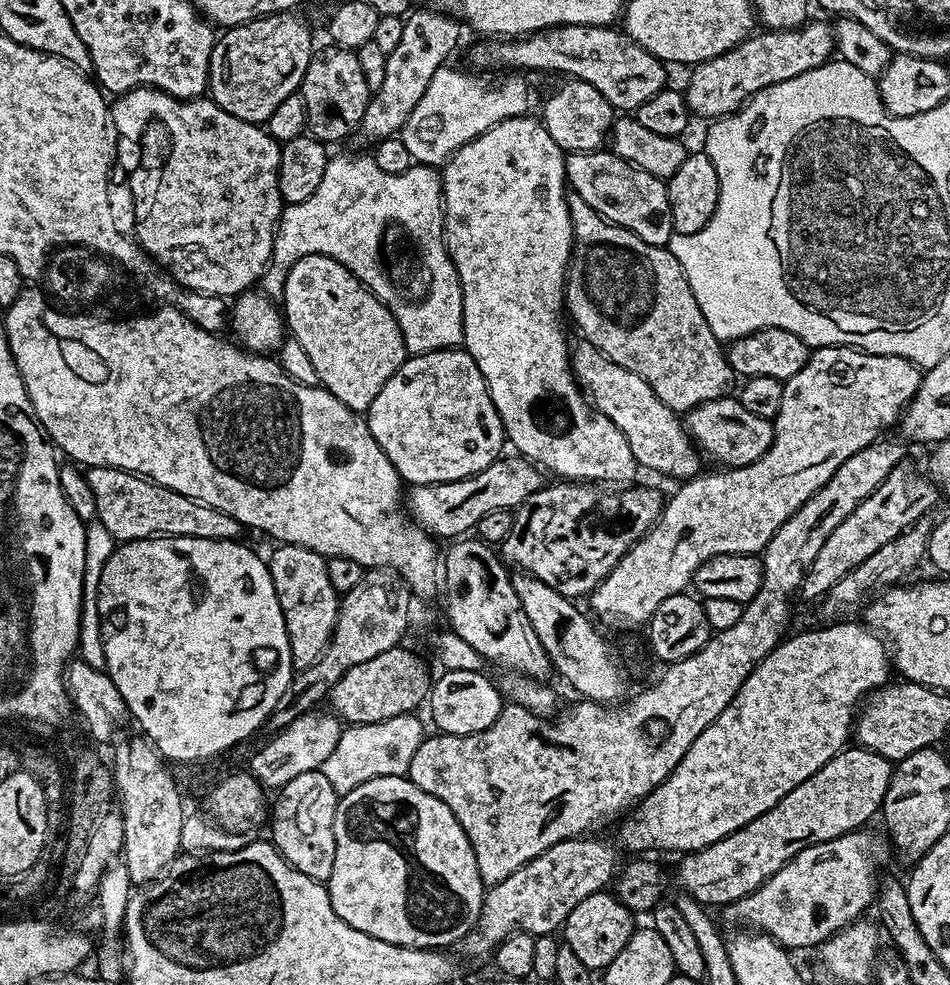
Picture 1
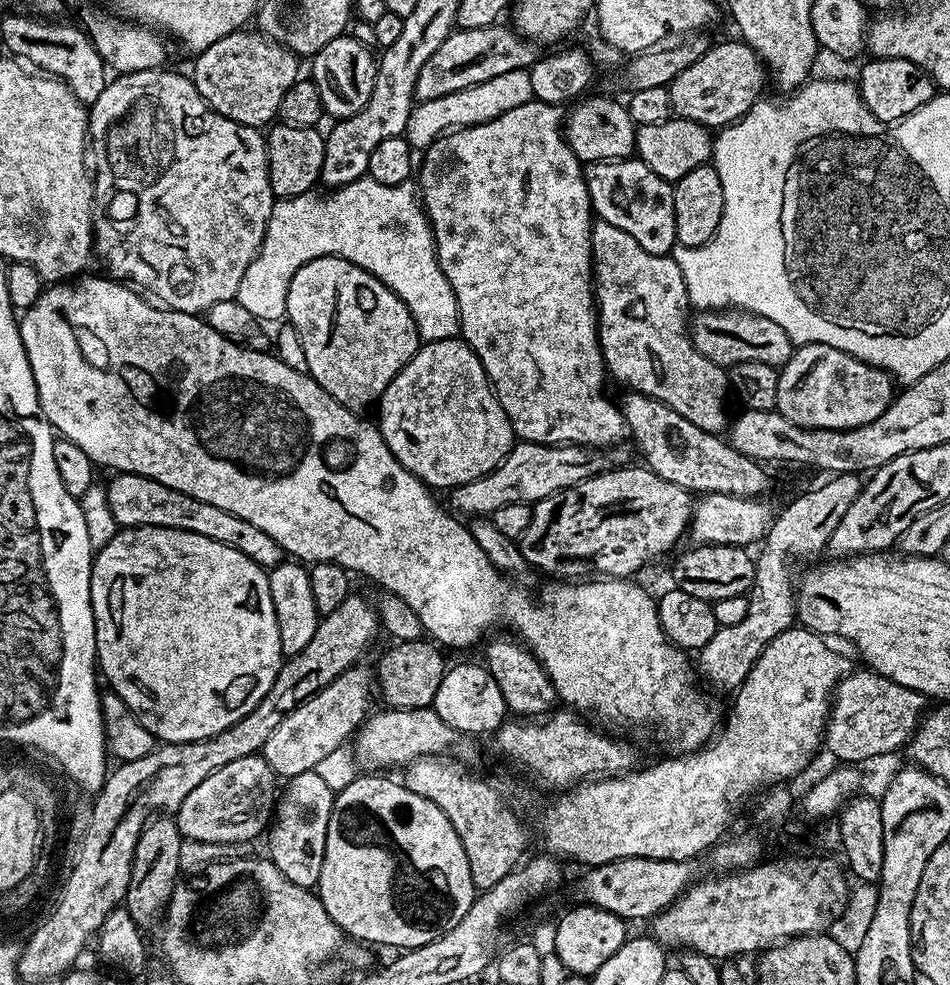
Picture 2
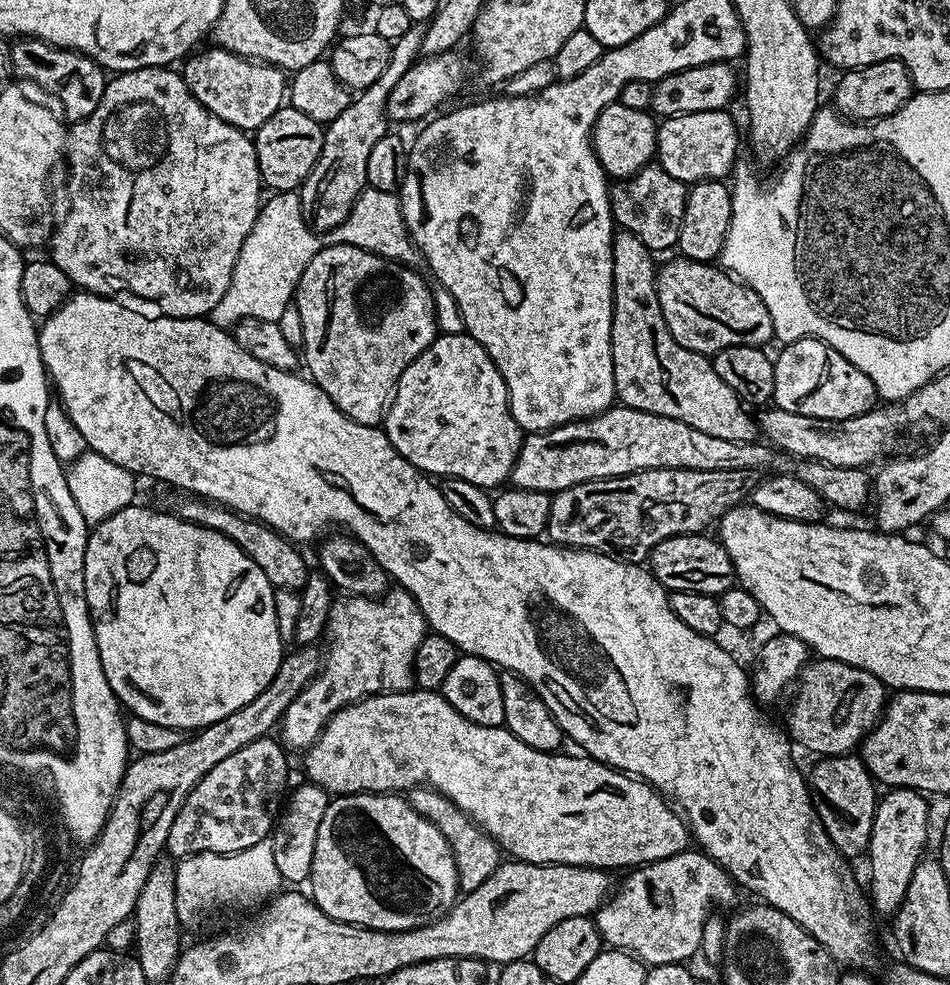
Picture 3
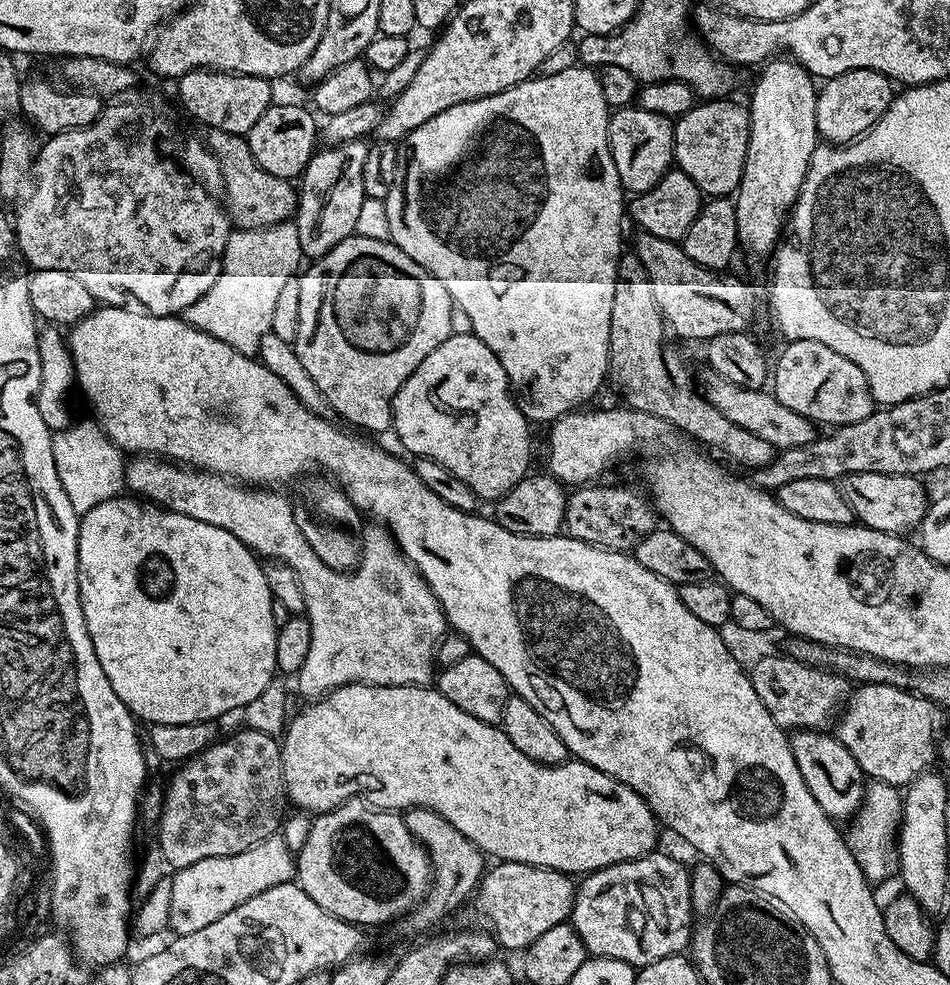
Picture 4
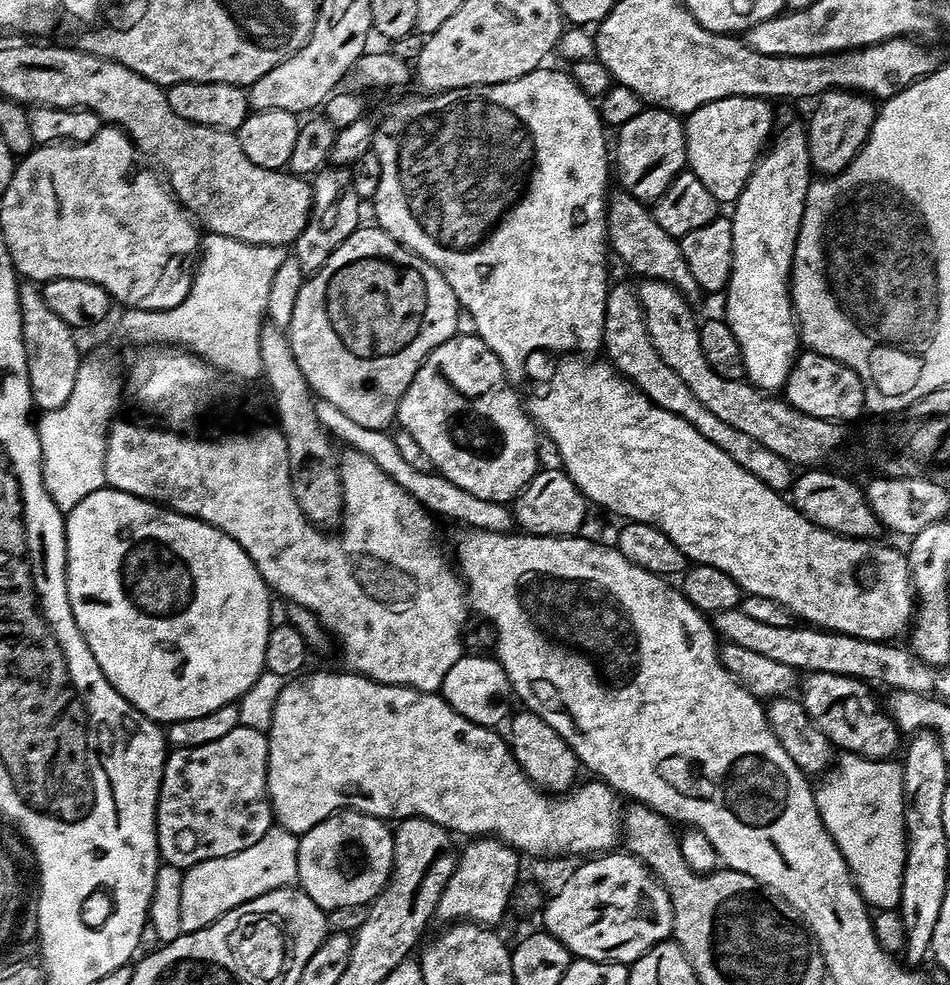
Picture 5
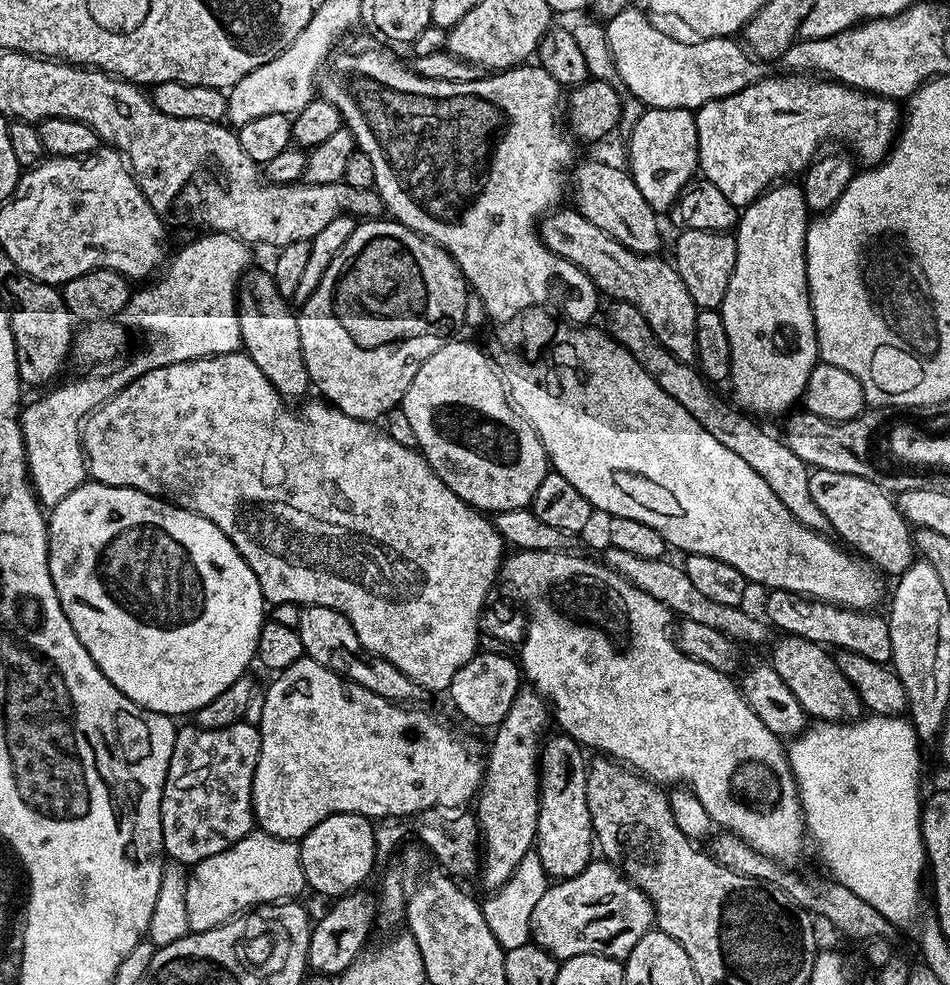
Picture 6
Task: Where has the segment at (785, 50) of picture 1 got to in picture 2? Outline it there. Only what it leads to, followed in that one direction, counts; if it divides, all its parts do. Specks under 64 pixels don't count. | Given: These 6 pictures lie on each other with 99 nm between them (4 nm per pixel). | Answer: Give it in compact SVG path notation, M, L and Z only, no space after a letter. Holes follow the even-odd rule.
M739 38L724 40L721 44L713 43L697 60L690 62L690 66L686 70L682 70L676 75L671 84L667 85L670 106L673 113L681 120L698 122L709 130L719 130L741 120L756 105L756 101L761 99L763 93L760 91L764 88L764 80L766 84L764 61L749 44Z

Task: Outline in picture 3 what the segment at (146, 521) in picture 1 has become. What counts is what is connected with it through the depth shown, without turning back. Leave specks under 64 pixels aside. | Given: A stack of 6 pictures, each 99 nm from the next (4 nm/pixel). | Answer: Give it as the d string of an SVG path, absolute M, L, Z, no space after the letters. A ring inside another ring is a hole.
M180 494L177 497L174 514L179 520L209 528L226 538L230 538L252 559L258 566L258 570L262 570L262 574L266 574L266 578L271 582L273 589L290 588L299 590L304 587L310 571L310 565L304 561L303 554L296 549L299 547L293 541L287 540L285 536L275 532L268 525L261 524L258 520L241 516L239 512L234 512L231 508L226 508L222 504L191 494Z

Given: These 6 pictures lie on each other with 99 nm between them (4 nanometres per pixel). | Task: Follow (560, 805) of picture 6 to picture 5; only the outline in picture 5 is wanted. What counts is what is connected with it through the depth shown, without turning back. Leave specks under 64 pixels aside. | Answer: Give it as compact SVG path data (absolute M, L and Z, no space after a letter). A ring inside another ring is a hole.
M527 710L518 712L506 724L506 739L512 749L512 757L537 788L549 794L569 791L577 783L576 771L582 768L574 750L565 742L562 734L558 734L558 730L554 730L554 726L550 726L541 716Z

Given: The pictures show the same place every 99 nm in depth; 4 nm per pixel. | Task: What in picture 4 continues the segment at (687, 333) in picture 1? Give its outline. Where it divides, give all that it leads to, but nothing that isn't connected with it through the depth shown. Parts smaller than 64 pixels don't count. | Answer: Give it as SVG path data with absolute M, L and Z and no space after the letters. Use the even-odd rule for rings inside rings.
M624 254L620 257L619 264L616 265L616 285L614 286L614 306L610 310L610 342L608 343L608 375L607 379L614 387L620 388L620 396L625 405L629 408L636 408L640 412L646 414L654 414L658 418L662 418L666 423L672 425L673 428L679 430L685 437L693 436L700 444L705 444L708 448L713 448L716 452L725 452L730 459L736 464L745 464L748 470L753 468L761 468L766 466L776 457L777 449L770 446L770 442L762 442L762 438L758 438L758 434L750 434L750 430L742 430L742 426L734 426L734 422L730 422L730 418L718 414L718 410L714 410L714 406L692 385L692 376L688 373L688 368L684 365L684 360L672 348L664 348L664 332L666 333L666 325L664 317L661 316L654 302L654 290L650 290L650 282L646 270L642 266L642 262L634 254Z

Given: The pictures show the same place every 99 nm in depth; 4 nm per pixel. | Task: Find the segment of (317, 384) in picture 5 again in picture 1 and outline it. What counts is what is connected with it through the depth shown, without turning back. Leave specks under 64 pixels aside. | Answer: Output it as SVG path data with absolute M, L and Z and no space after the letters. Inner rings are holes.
M304 256L298 262L294 262L294 266L284 283L282 315L286 321L286 328L291 339L297 340L301 344L302 350L306 350L306 355L310 357L310 363L314 365L314 370L318 370L319 387L326 389L330 394L334 394L334 398L338 398L338 402L342 402L352 412L367 413L368 407L374 402L374 398L378 398L378 390L382 390L382 386L386 386L388 379L404 365L404 361L409 355L409 350L404 344L404 335L398 326L396 316L354 273L346 270L346 266L339 264L334 256Z

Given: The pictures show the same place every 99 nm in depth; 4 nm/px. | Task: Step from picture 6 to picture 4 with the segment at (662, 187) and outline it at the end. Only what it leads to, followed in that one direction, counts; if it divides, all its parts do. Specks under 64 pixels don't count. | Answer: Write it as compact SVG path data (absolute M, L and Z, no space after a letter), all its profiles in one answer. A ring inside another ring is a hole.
M639 106L617 108L609 115L608 145L614 158L614 170L618 170L618 178L625 193L650 190L673 167L673 127L673 121L669 117L654 114Z

